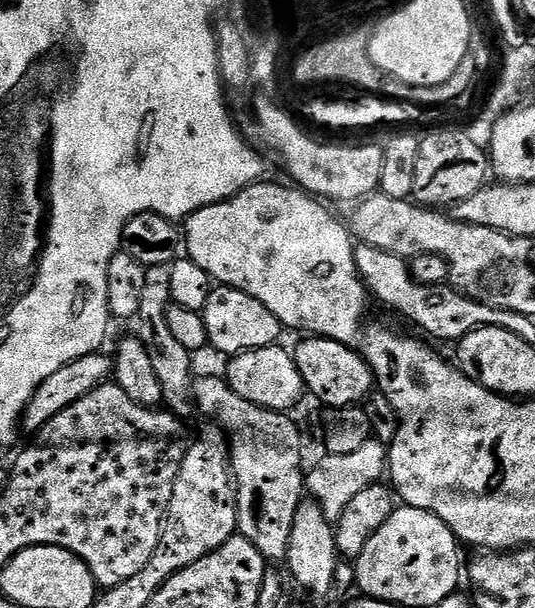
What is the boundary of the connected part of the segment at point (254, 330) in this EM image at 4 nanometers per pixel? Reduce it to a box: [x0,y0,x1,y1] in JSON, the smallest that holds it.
[201,287,285,358]

